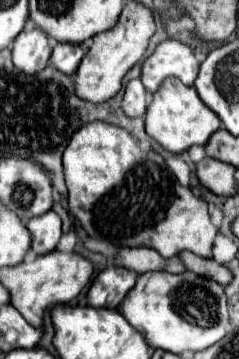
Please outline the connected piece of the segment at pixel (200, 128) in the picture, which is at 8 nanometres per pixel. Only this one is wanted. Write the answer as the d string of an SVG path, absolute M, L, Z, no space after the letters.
M173 77L163 81L159 91L153 95L153 101L145 115L147 135L153 137L159 145L163 145L169 153L183 153L191 145L205 145L219 127L221 127L219 117L215 117L215 113L211 113L201 103L195 87L187 87Z

